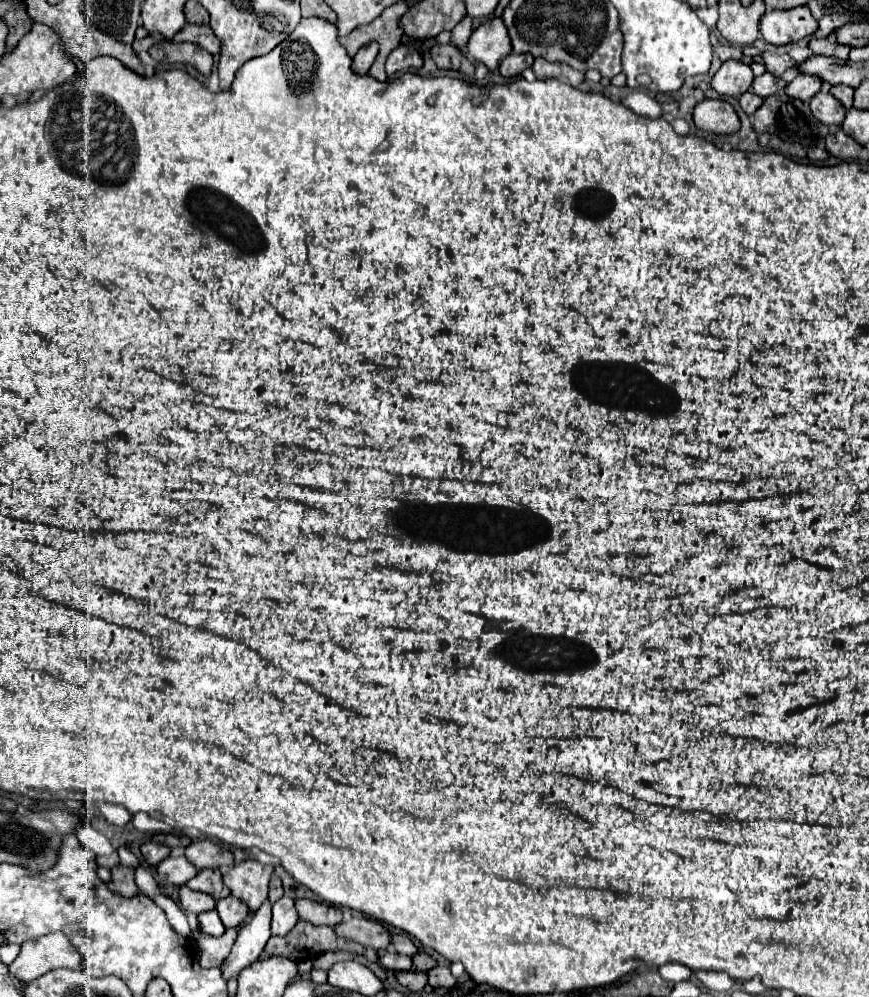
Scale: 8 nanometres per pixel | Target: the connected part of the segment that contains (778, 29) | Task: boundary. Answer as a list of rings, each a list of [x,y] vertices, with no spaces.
[[[807,6],[791,10],[767,10],[761,18],[761,36],[775,46],[799,42],[817,30],[817,20]]]

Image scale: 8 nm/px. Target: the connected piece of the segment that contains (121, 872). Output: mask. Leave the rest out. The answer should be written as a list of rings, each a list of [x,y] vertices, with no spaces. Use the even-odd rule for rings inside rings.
[[[117,864],[111,868],[111,882],[107,882],[107,888],[115,894],[121,894],[123,898],[131,898],[141,894],[141,890],[135,884],[135,868]]]

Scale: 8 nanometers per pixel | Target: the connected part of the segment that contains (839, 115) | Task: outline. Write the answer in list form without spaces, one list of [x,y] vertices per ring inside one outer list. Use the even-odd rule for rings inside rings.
[[[819,92],[811,98],[811,112],[827,126],[839,126],[845,118],[845,108],[829,92]]]

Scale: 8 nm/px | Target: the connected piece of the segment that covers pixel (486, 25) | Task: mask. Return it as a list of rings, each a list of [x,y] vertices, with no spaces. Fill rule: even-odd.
[[[491,18],[473,30],[469,46],[469,58],[485,64],[489,70],[495,70],[499,62],[511,54],[511,40],[501,18]]]

